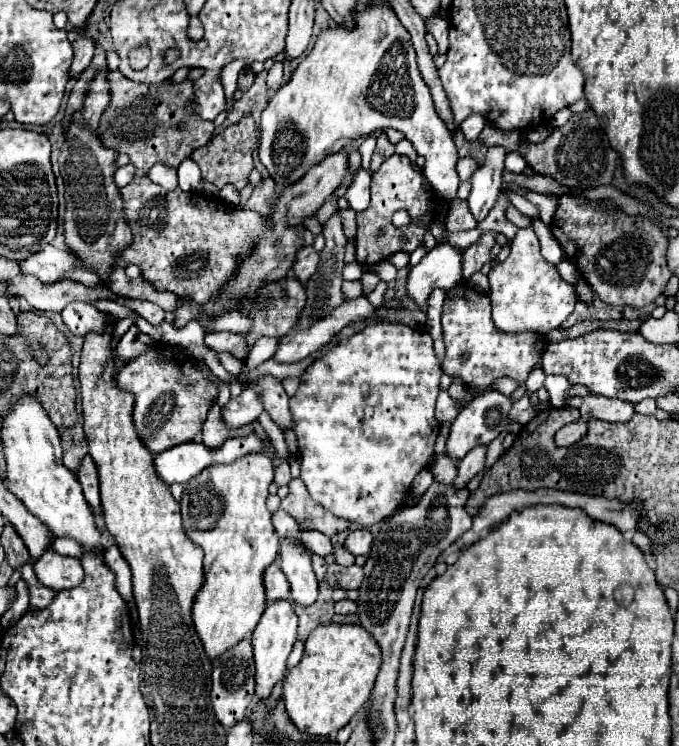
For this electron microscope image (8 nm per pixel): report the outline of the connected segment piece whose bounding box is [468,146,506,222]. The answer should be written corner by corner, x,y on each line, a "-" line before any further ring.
502,146
488,148
484,164
472,176
472,192
468,198
468,208
478,222
486,218
494,202
498,200
498,194
502,192
504,156
506,150

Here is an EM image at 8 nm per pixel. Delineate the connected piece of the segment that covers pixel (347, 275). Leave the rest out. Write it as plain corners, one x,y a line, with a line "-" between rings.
354,261
352,263
345,264
342,275
344,280
349,280
349,281
354,281
354,280
359,280
363,274
363,269
362,265

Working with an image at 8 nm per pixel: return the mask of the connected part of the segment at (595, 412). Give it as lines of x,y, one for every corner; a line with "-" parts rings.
584,396
584,398
572,398
566,402
566,406
578,408
582,418
600,418
606,422
626,422
634,414
634,404
622,402
618,398
606,398
606,396

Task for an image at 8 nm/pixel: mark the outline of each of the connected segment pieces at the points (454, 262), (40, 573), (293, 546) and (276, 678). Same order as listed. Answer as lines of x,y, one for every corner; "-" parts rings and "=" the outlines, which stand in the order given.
442,244
426,252
420,264
410,268
406,292
422,308
428,304
428,296
434,288
450,290
450,286
456,286
460,282
462,282
462,252
458,252
450,244
=
48,550
40,560
36,560
34,570
38,580
54,590
68,590
84,580
82,562
72,556
60,556
54,550
=
288,536
280,544
280,568
290,582
290,598
300,606
314,604
318,596
318,580
312,570
310,552
300,538
=
268,602
254,634
252,634
252,646
254,646
254,662
256,662
256,696
260,700
270,698
272,688
284,680
288,674
288,656
292,652
292,646
296,642
296,628
298,618
292,610
290,602

